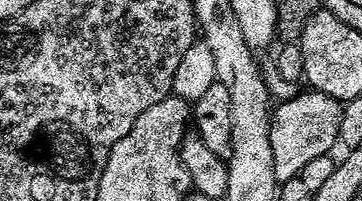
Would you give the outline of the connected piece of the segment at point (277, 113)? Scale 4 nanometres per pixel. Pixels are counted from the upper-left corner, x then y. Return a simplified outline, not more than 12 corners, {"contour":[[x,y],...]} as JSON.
{"contour":[[299,92],[270,115],[274,180],[339,144],[343,102]]}

